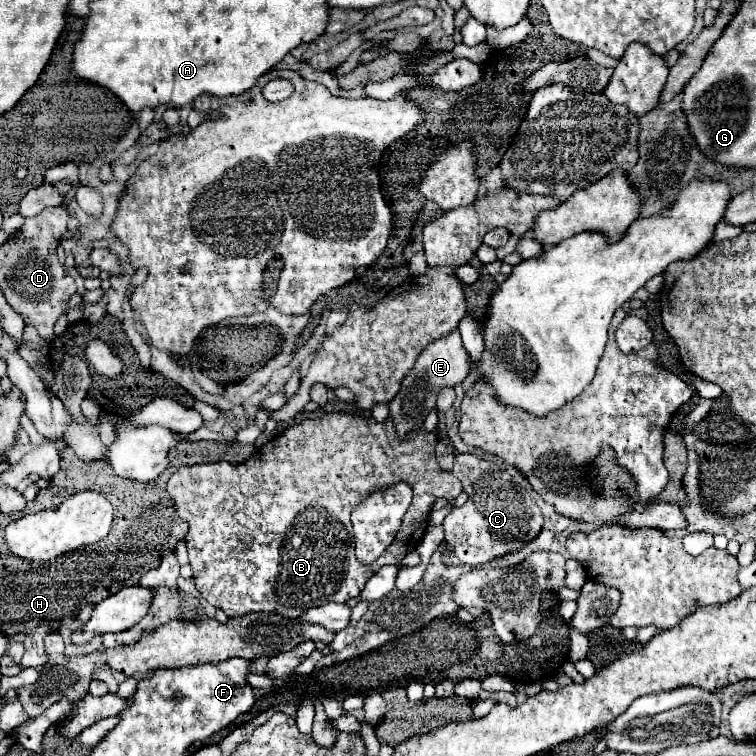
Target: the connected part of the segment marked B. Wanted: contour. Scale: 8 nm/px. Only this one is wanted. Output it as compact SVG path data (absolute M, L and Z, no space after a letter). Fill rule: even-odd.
M334 412L316 420L306 420L274 436L244 464L214 462L178 468L168 480L168 492L178 516L190 526L186 544L196 590L208 604L224 610L228 616L266 612L298 618L308 608L326 602L346 602L348 598L358 596L372 574L386 564L400 566L408 550L420 544L434 500L440 496L452 500L462 492L458 478L438 466L434 456L436 442L438 436L434 432L428 434L422 428L408 434L404 440L396 438L390 418L384 424L378 424L374 418L364 420ZM396 482L406 482L414 488L414 500L408 508L402 530L376 564L362 566L354 556L350 512L374 490Z

